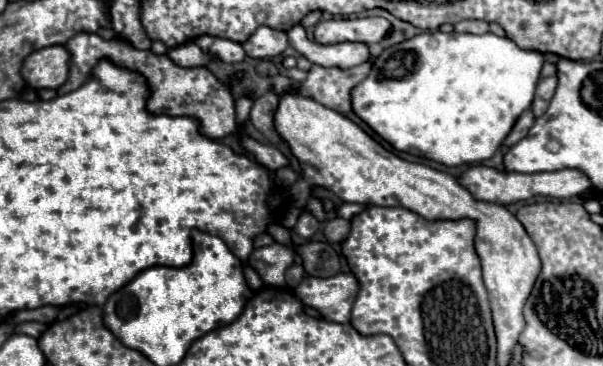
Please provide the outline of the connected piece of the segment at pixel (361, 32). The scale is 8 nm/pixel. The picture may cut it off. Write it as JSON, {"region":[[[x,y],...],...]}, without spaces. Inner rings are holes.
{"region":[[[365,17],[365,19],[329,19],[321,21],[315,27],[317,43],[343,43],[343,41],[361,41],[361,43],[377,43],[381,41],[391,23],[383,17]]]}

